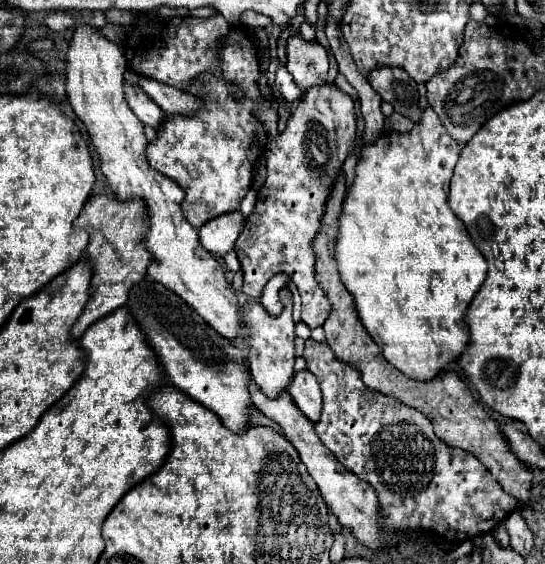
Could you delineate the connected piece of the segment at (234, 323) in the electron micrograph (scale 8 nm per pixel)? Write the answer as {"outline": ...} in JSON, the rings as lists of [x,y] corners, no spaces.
{"outline":[[[79,27],[71,39],[67,53],[67,93],[69,103],[77,117],[85,123],[91,143],[99,153],[101,171],[107,177],[111,191],[119,201],[139,197],[149,207],[149,233],[145,239],[147,249],[153,253],[153,263],[147,275],[179,295],[189,307],[193,307],[205,323],[209,323],[219,335],[235,341],[243,327],[241,305],[237,293],[225,277],[219,261],[201,247],[197,229],[181,213],[183,189],[163,173],[157,173],[147,161],[147,145],[143,125],[129,109],[125,91],[125,53],[121,47],[107,41],[93,27]]]}

